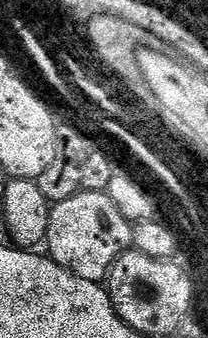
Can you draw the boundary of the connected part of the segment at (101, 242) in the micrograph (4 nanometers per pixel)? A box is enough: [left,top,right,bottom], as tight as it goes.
[45,191,135,282]

